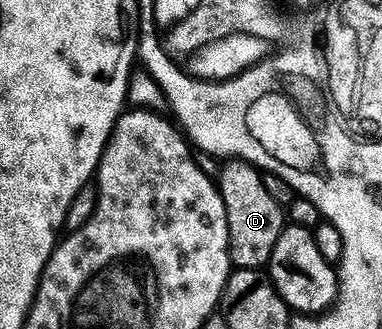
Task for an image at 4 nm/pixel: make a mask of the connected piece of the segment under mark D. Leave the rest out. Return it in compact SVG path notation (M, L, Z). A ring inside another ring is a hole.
M233 158L222 164L225 165L221 168L221 177L218 175L215 183L221 189L223 206L227 212L229 255L233 257L234 269L264 269L279 234L287 226L286 213L269 193L265 185L266 177L252 163Z

